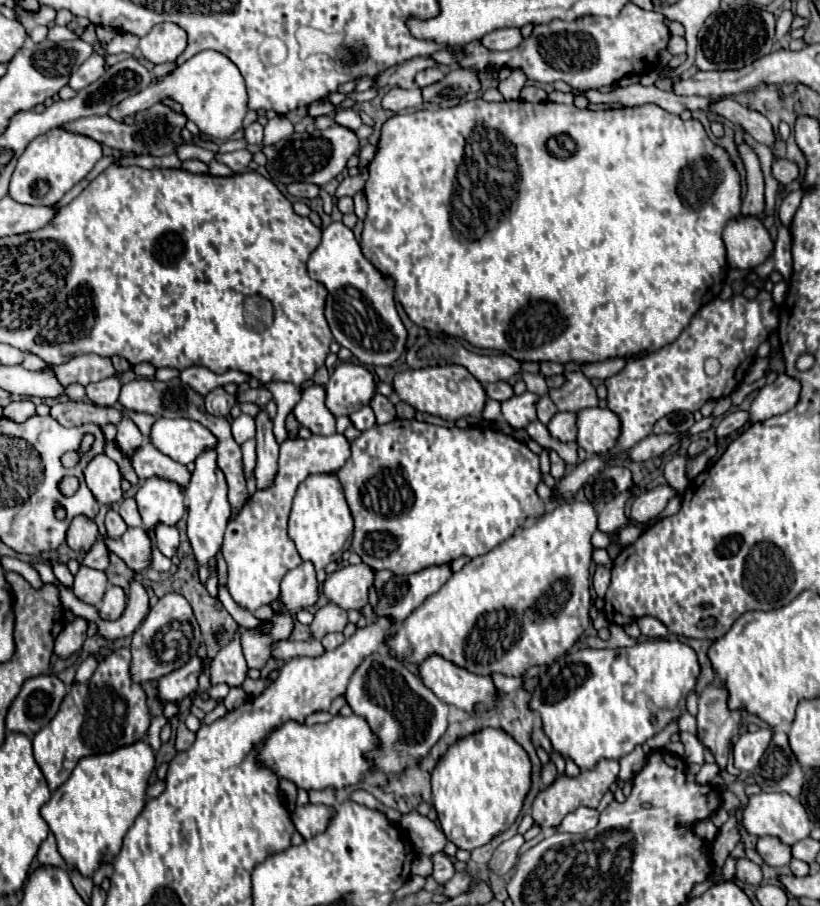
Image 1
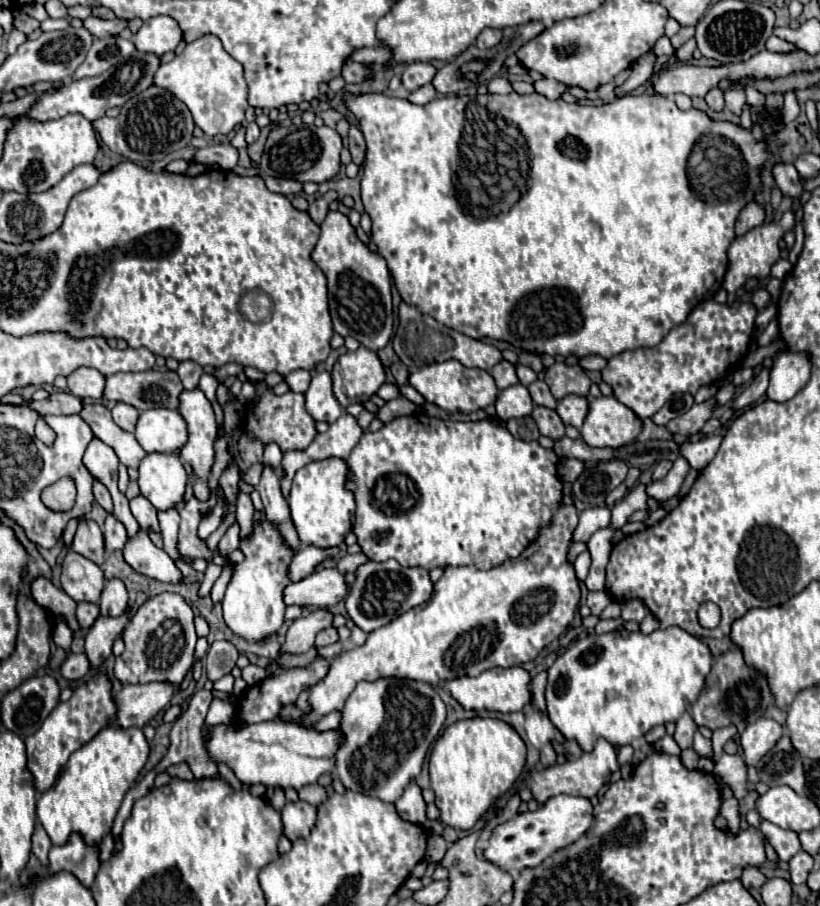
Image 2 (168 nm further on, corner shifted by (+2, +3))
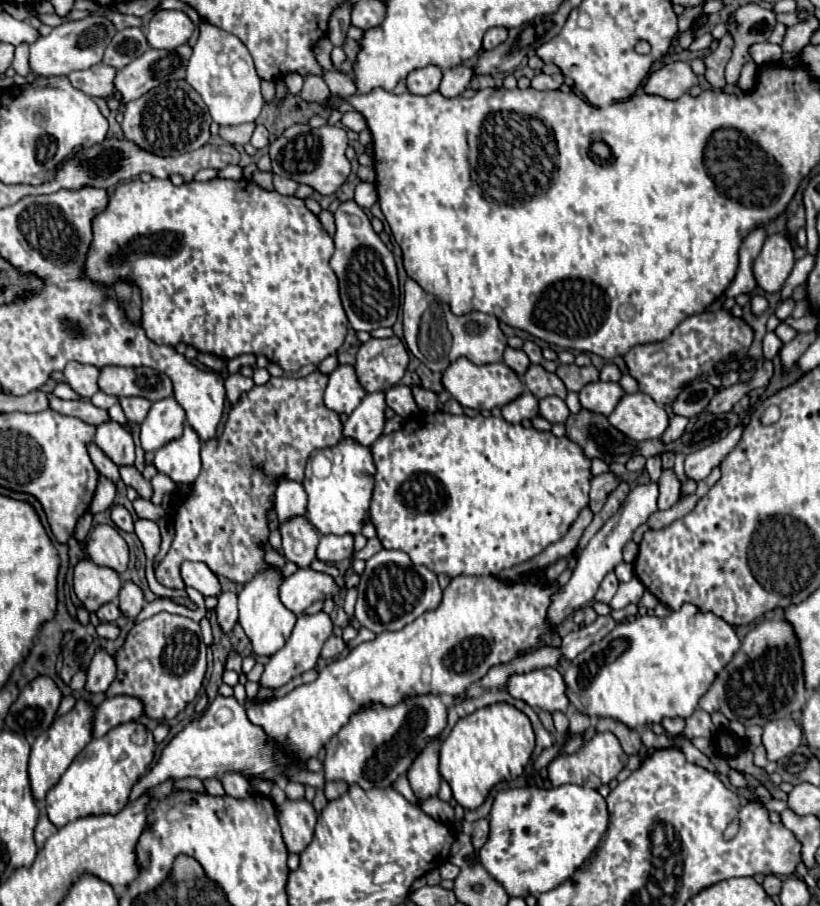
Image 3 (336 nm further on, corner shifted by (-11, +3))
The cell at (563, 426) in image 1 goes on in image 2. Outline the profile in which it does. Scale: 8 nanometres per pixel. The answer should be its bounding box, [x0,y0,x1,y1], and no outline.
[556,395,588,429]

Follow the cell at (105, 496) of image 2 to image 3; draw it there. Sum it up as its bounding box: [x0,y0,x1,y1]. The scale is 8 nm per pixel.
[87,443,119,483]

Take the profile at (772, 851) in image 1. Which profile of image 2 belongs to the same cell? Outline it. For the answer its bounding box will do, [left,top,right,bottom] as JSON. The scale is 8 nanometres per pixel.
[760,821,802,861]

